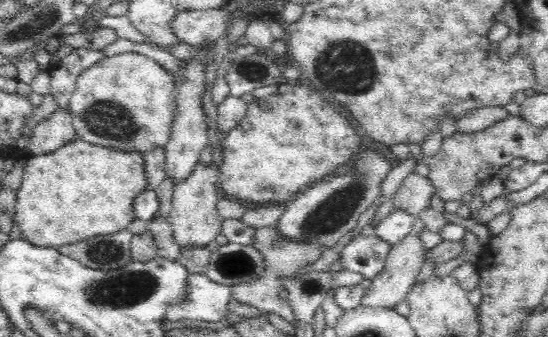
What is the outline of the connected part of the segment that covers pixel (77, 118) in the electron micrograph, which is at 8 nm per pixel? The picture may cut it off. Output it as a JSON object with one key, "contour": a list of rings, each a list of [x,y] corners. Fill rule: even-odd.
{"contour":[[[135,52],[109,56],[83,72],[77,79],[75,90],[67,104],[67,110],[71,113],[72,123],[78,136],[91,144],[138,149],[143,153],[155,144],[166,146],[171,132],[171,112],[173,112],[173,102],[171,102],[173,83],[167,74],[168,71],[155,60]]]}

